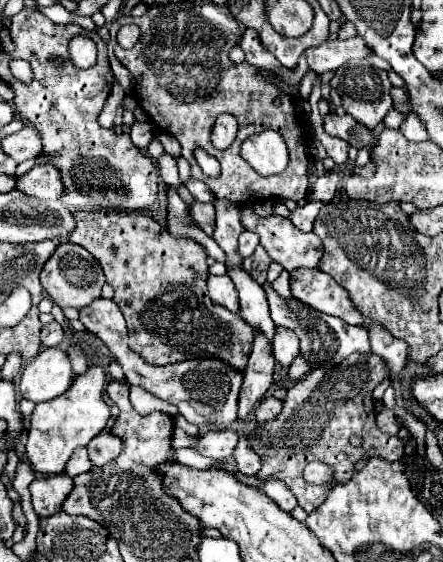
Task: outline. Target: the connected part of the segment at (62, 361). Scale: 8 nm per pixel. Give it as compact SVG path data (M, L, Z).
M45 348L31 362L25 364L19 380L21 398L31 402L47 402L63 394L73 380L73 370L67 352L59 348Z

